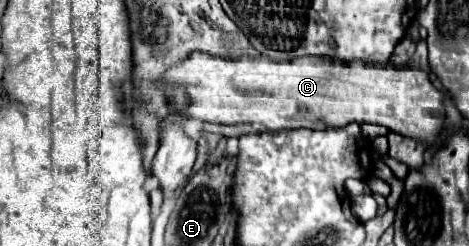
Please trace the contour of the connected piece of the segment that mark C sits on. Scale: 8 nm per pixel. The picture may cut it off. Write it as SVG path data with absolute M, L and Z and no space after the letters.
M193 53L183 63L177 63L165 73L167 89L177 83L185 83L189 95L189 107L185 109L189 117L211 121L211 123L251 123L259 129L279 131L279 129L327 129L341 127L357 121L385 125L389 131L399 135L415 137L425 143L433 143L439 135L445 119L443 95L431 85L429 77L421 69L395 67L389 65L369 65L367 61L331 61L331 57L301 57L285 63L271 61L267 57L241 57L241 59L221 59L207 53Z

